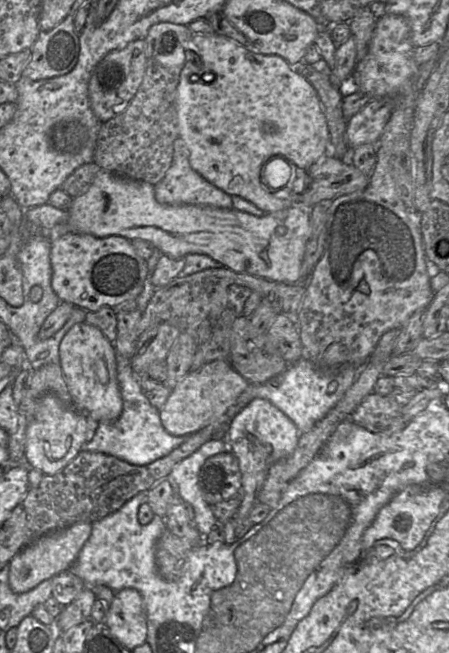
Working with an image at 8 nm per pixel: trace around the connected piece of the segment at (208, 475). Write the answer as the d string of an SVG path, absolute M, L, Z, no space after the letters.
M225 451L208 458L199 472L199 486L209 505L240 497L242 475L235 455Z

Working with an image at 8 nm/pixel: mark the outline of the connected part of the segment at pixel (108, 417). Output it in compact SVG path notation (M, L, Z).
M86 322L73 325L59 346L59 364L75 406L99 422L115 421L122 412L116 359L114 344L100 329Z

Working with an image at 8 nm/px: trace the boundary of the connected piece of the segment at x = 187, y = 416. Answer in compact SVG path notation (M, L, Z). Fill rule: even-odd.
M214 360L188 374L172 390L160 411L165 430L176 437L187 437L211 424L233 406L250 382L243 378L230 362Z

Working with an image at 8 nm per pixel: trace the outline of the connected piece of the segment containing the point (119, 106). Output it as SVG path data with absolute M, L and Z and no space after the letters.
M138 39L122 49L109 52L95 68L88 85L89 102L95 117L103 124L124 111L136 95L146 71L146 41Z

